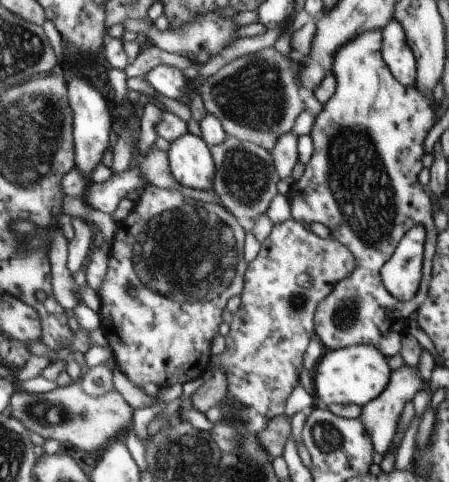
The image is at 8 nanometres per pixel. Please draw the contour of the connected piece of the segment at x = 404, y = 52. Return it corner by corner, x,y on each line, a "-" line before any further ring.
392,19
382,29
382,56
393,77
405,86
417,81
417,63
399,21

